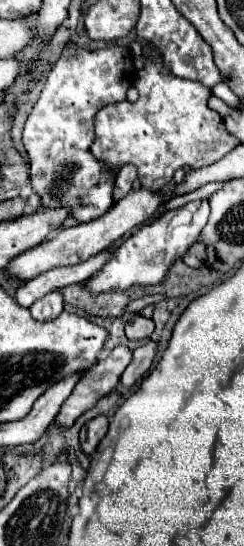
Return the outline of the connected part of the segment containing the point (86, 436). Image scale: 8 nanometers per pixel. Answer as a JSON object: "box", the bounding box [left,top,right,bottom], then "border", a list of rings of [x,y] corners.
{"box":[80,416,108,456],"border":[[[96,416],[92,418],[80,432],[80,446],[86,456],[96,452],[96,446],[108,432],[108,418],[106,416]]]}

